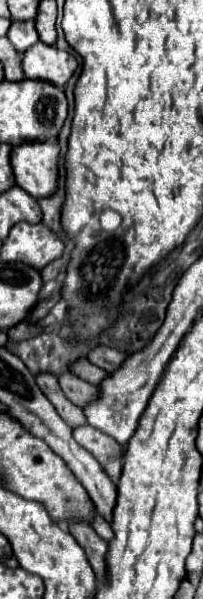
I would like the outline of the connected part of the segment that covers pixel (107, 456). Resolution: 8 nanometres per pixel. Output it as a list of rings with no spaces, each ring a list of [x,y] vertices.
[[[82,426],[74,430],[74,440],[102,464],[102,468],[114,482],[118,482],[122,474],[122,446],[114,442],[114,438],[102,434],[92,426]]]

